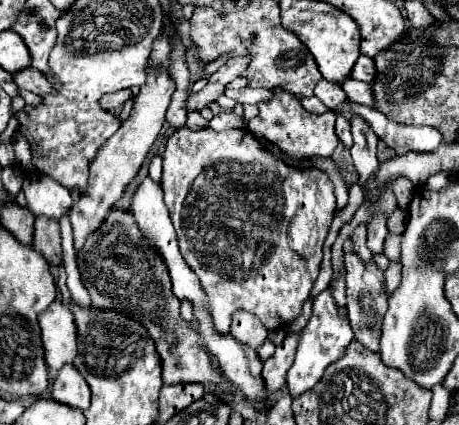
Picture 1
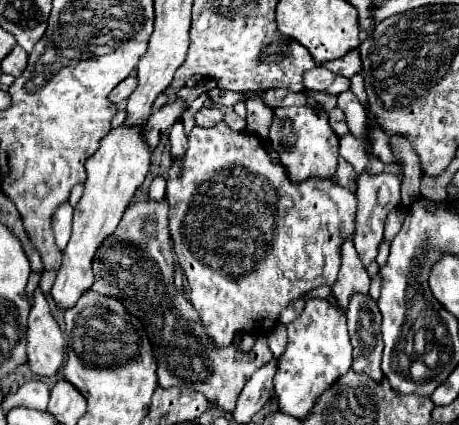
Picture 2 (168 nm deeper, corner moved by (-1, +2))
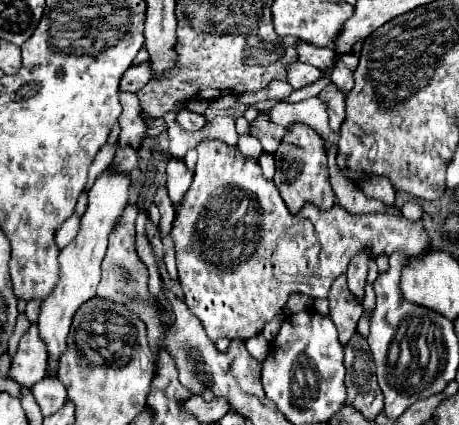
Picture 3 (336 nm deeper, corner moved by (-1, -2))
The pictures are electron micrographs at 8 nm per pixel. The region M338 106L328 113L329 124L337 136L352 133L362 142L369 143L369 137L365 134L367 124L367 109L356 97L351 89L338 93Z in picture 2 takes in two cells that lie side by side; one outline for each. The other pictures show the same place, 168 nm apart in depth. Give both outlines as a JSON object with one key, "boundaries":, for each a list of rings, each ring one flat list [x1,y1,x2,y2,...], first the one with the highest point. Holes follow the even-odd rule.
{"boundaries":[[[346,89,338,93,338,107,344,111,345,120,349,133,352,133,356,138,360,138,362,142,369,143,369,137,365,134,367,124,367,109,362,106,362,103,356,97,351,89]],[[336,106,336,108,328,113,328,116,329,124,337,136,343,136,344,134,349,133,349,128,347,126,347,120,345,120,344,111,341,111,340,107]]]}

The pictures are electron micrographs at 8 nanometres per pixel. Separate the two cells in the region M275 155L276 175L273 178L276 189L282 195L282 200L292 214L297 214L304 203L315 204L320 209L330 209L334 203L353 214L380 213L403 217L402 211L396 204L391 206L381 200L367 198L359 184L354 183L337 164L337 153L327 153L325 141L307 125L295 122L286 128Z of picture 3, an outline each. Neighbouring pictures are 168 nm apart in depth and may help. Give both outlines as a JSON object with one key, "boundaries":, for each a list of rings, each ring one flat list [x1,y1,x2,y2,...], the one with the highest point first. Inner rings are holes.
{"boundaries":[[[295,122,286,128,275,155,276,175,273,178,276,189,292,214,297,214,304,203,315,204,320,209,330,209,336,197,329,179,329,167,325,141,307,125]],[[331,153,328,156,329,179,332,185,336,203,342,208,353,214,359,213,380,213,394,216,395,218,403,217,402,211,396,204,391,206,381,200,367,198,359,184,354,183,337,164,337,153]]]}

